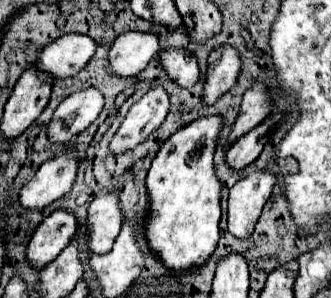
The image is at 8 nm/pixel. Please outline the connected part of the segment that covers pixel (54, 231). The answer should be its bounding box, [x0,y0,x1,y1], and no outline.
[25,211,77,269]

